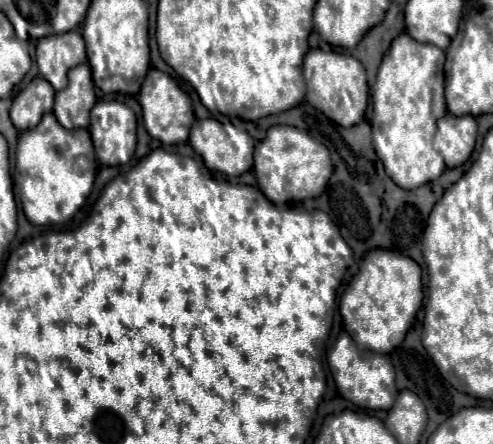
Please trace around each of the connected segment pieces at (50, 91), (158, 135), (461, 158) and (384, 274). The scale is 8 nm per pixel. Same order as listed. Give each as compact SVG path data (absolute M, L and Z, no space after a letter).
M42 77L32 79L32 83L26 89L22 89L12 101L12 109L10 109L12 123L20 131L28 131L36 127L42 115L52 111L54 93L56 93L54 87L46 79Z
M150 69L144 83L142 83L142 89L138 93L138 101L142 105L146 131L154 139L158 139L158 141L162 141L166 145L186 143L188 141L190 125L194 123L192 101L190 101L190 95L168 73L162 73L158 69Z
M444 115L438 119L434 147L442 153L448 167L458 167L468 161L476 143L476 119L472 115Z
M370 251L340 299L344 329L360 347L388 355L404 341L416 311L422 305L422 297L422 269L416 261L396 251Z

